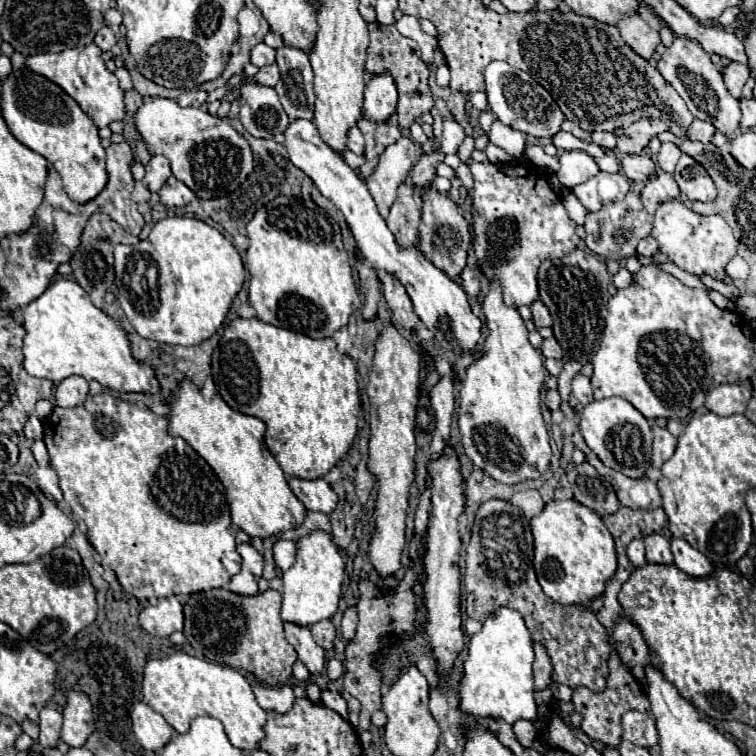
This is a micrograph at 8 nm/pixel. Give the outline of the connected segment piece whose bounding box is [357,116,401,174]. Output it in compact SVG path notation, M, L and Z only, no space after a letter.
M361 116L357 120L357 128L361 130L361 134L365 138L365 158L367 158L367 162L359 168L359 172L369 174L373 170L373 166L377 164L381 150L385 150L385 146L393 144L401 136L401 130L399 130L399 126L391 126L389 122L373 122L365 116Z

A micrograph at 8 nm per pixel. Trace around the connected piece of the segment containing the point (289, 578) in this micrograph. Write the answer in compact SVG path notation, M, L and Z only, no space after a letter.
M315 530L313 534L297 540L297 548L297 560L289 570L283 572L285 590L281 620L309 628L321 620L329 620L337 612L345 578L345 564L333 538L323 530Z

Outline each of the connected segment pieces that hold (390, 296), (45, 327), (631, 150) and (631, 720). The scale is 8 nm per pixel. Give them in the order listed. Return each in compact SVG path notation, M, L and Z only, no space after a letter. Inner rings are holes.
M381 272L379 280L383 284L383 296L393 314L393 320L409 330L419 326L419 318L413 312L413 304L411 304L411 298L409 298L405 286L393 274L387 274L387 272Z
M61 278L29 302L23 308L23 326L27 330L23 340L23 366L35 378L47 378L59 384L77 374L87 382L97 380L103 388L117 392L157 394L161 390L155 370L133 358L129 334L113 316L97 308L75 280Z
M643 118L639 122L633 122L627 128L615 130L617 134L617 150L621 154L641 154L649 140L661 132L668 130L667 124L659 118Z
M637 710L625 712L621 718L621 728L623 728L623 740L629 740L643 748L657 744L655 722L647 712L637 712Z

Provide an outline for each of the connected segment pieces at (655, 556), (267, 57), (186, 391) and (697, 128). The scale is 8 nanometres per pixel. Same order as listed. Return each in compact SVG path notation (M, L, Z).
M649 534L643 538L647 548L649 564L673 564L673 554L669 550L669 542L661 534Z
M257 44L253 50L251 50L251 64L255 64L255 66L269 66L269 64L275 64L275 56L277 56L277 52L275 52L275 48L269 48L267 44Z
M189 380L179 384L179 390L171 398L169 406L169 434L181 436L187 444L191 444L223 482L235 530L243 530L251 538L265 540L301 526L307 508L297 500L277 460L263 444L265 424L259 418L237 414L221 396L205 400L199 388Z
M695 120L687 132L687 138L697 140L697 142L711 142L713 136L715 136L715 126L711 122L703 122L703 120Z

